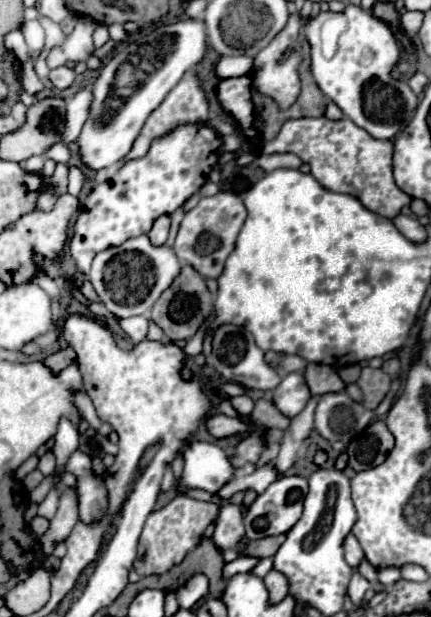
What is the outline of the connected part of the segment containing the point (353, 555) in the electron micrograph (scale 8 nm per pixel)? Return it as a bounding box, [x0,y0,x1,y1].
[343,533,363,569]

